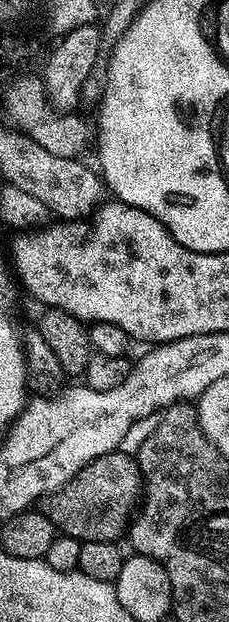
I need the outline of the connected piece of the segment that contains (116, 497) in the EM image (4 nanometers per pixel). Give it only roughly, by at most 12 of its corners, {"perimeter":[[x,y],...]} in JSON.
{"perimeter":[[122,449],[36,510],[81,544],[121,540],[142,489]]}

